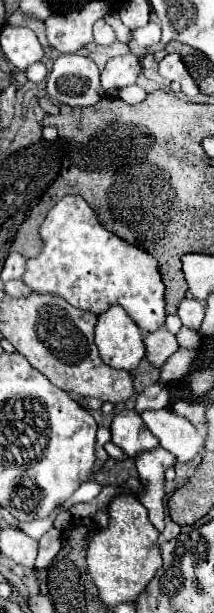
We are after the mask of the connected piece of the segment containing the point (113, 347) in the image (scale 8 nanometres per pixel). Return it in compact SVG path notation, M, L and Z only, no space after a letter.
M111 306L97 318L95 344L101 360L115 370L133 372L145 354L141 330L119 306Z

